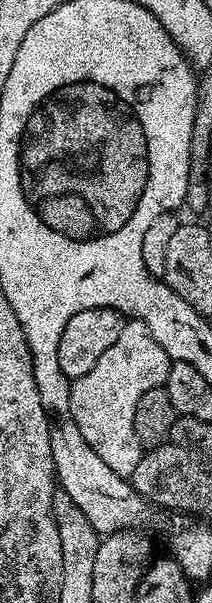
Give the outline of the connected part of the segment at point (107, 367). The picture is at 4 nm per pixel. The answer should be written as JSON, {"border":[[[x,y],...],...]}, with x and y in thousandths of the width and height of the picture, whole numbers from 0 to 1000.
{"border":[[[604,529],[561,556],[557,566],[462,592],[462,600],[443,604],[443,612],[387,625],[335,630],[340,643],[330,645],[330,685],[349,705],[368,705],[368,713],[387,716],[387,725],[406,725],[406,738],[538,778],[538,784],[613,791],[651,771],[670,743],[651,725],[632,718],[632,672],[651,672],[651,658],[689,652],[689,645],[769,642],[792,614],[811,609],[816,597],[792,594],[783,579],[726,566],[708,546],[660,529]]]}

